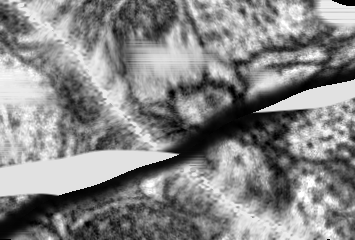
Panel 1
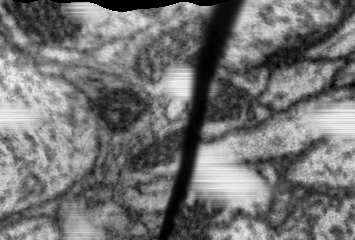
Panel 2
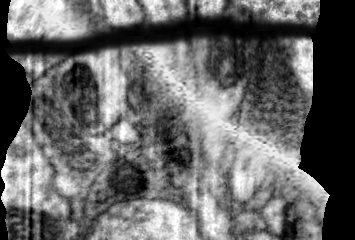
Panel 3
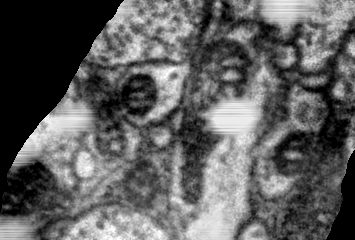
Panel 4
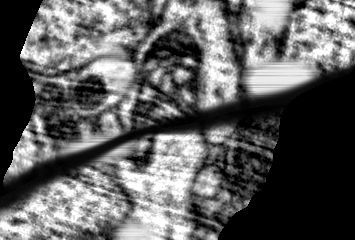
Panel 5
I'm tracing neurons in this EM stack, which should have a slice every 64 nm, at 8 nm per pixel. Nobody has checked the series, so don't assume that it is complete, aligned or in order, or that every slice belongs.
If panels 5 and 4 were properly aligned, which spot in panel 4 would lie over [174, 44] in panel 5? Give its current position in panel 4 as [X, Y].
[227, 49]

